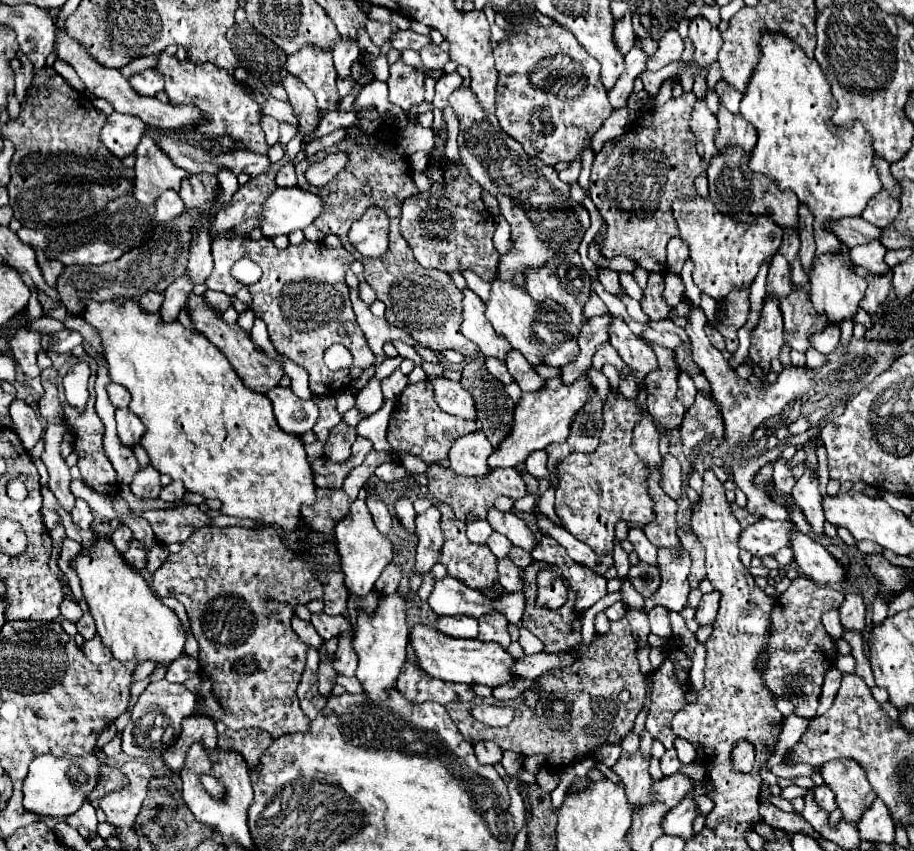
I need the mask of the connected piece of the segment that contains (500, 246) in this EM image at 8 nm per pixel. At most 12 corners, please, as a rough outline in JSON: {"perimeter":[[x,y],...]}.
{"perimeter":[[502,215],[494,217],[494,247],[508,253],[510,225]]}

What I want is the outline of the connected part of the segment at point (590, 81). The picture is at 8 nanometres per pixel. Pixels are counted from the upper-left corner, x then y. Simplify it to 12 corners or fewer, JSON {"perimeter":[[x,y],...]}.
{"perimeter":[[518,17],[494,49],[498,121],[546,165],[612,115],[600,63]]}

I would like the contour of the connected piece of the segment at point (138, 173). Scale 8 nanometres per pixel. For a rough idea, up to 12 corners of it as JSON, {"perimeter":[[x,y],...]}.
{"perimeter":[[142,139],[132,195],[154,205],[190,175],[154,139]]}

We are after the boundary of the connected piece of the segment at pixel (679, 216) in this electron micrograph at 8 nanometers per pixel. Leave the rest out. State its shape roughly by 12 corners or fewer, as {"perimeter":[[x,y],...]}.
{"perimeter":[[676,199],[694,283],[722,303],[748,289],[784,233]]}

